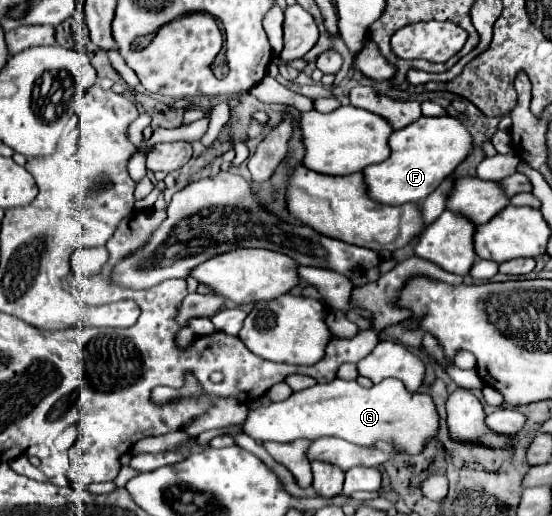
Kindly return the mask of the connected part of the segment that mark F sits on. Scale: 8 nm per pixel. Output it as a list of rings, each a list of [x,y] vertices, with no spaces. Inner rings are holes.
[[[421,116],[417,122],[395,130],[389,138],[391,156],[363,170],[369,194],[381,204],[401,206],[405,202],[425,200],[455,168],[473,152],[473,138],[469,130],[453,116],[427,118]]]

